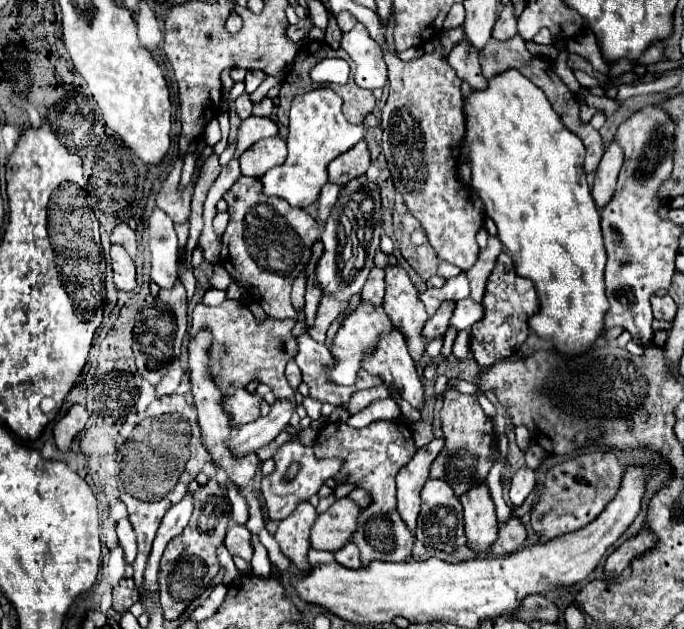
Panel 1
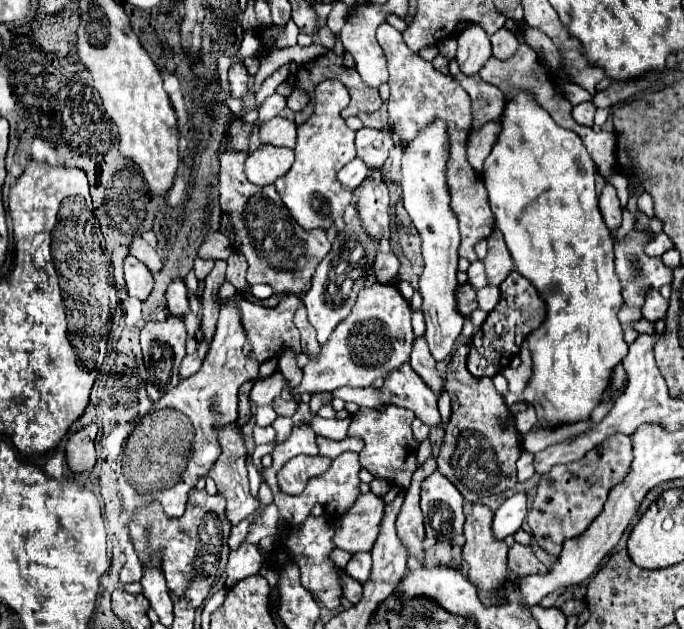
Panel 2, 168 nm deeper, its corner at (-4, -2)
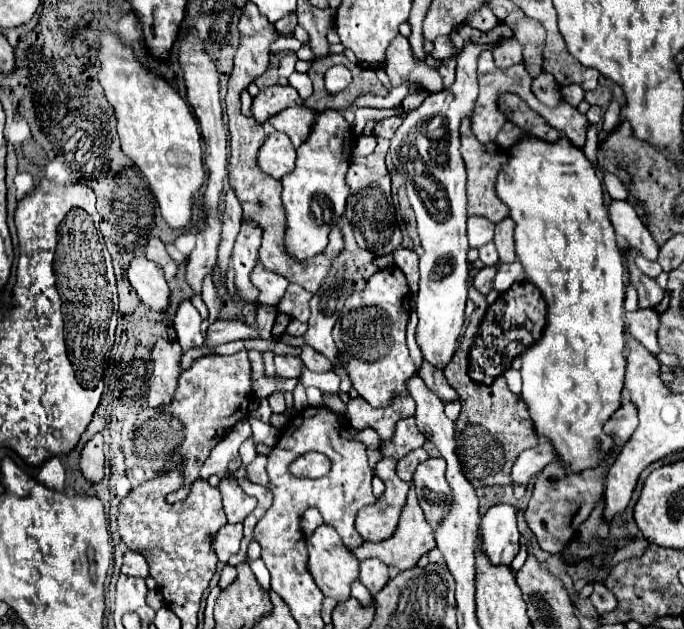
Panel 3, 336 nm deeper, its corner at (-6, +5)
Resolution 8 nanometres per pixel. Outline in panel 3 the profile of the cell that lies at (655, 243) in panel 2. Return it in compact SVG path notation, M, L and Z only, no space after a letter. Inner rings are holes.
M612 200L608 206L608 214L610 214L610 222L612 222L616 234L624 236L626 242L636 252L644 254L644 258L656 260L660 246L656 244L656 240L652 238L648 228L642 224L642 220L638 218L638 214L630 202Z

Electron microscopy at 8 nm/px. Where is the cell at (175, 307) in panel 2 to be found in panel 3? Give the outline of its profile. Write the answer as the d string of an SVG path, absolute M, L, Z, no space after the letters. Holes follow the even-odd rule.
M182 300L180 302L176 318L174 318L172 324L176 328L176 336L178 336L178 342L180 342L182 350L190 350L190 348L202 346L202 342L204 342L204 336L200 332L202 318L200 318L198 310L192 306L190 300Z

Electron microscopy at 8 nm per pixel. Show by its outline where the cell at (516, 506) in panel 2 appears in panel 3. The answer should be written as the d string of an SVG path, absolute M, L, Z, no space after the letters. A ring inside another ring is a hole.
M496 504L482 518L482 550L494 564L510 564L518 554L520 532L516 526L518 508Z

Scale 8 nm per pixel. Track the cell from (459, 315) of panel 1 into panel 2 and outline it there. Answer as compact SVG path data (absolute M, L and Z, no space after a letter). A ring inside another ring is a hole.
M486 285L484 289L478 291L478 307L484 311L492 311L498 301L500 301L500 287Z

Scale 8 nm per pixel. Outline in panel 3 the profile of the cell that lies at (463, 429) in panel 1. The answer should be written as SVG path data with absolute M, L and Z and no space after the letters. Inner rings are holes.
M472 314L470 324L468 324L452 360L444 368L444 376L446 376L448 384L458 392L458 400L462 404L462 412L456 420L456 454L458 454L466 480L474 488L494 486L494 484L512 484L510 474L512 474L512 466L514 466L518 454L526 448L536 446L536 442L538 442L538 434L528 416L526 404L522 402L520 396L516 396L508 390L504 376L498 376L488 386L474 382L468 376L468 352L470 352L470 346L474 342L480 322L482 322L482 316L474 318L474 314Z

